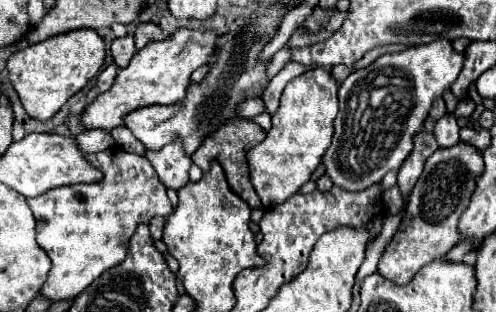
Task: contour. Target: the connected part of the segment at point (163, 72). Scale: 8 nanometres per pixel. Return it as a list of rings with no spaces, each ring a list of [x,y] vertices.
[[[178,28],[172,36],[160,42],[148,44],[144,50],[138,50],[130,64],[118,72],[112,88],[100,94],[90,106],[86,106],[82,114],[82,124],[86,128],[102,128],[112,130],[122,124],[122,116],[152,104],[176,104],[184,100],[186,90],[190,86],[190,74],[210,64],[212,56],[218,48],[218,32],[216,30],[192,30]]]

